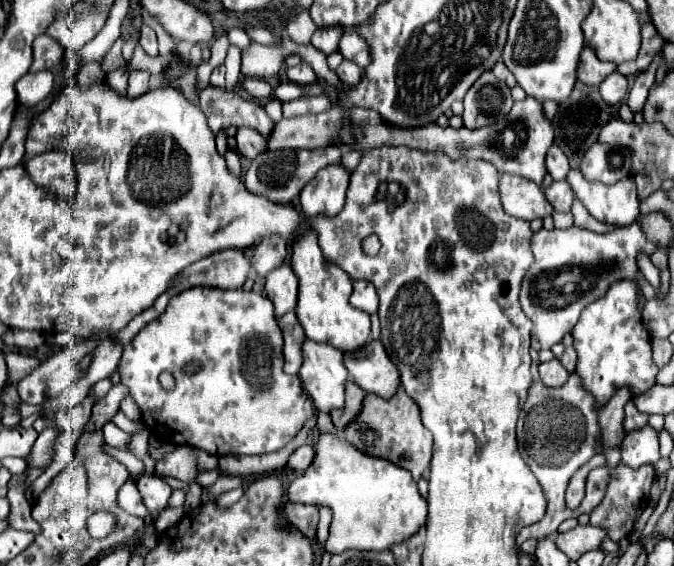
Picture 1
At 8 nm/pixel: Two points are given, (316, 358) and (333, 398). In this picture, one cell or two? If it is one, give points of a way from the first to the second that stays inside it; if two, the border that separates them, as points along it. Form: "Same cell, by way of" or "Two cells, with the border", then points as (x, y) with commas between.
Same cell, by way of (325, 378)

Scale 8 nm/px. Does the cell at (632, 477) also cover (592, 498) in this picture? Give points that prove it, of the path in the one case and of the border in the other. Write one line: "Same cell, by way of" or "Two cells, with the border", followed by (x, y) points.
Two cells, with the border (590, 514), (593, 508), (596, 508), (604, 498), (609, 481), (609, 468), (616, 467), (620, 463)

